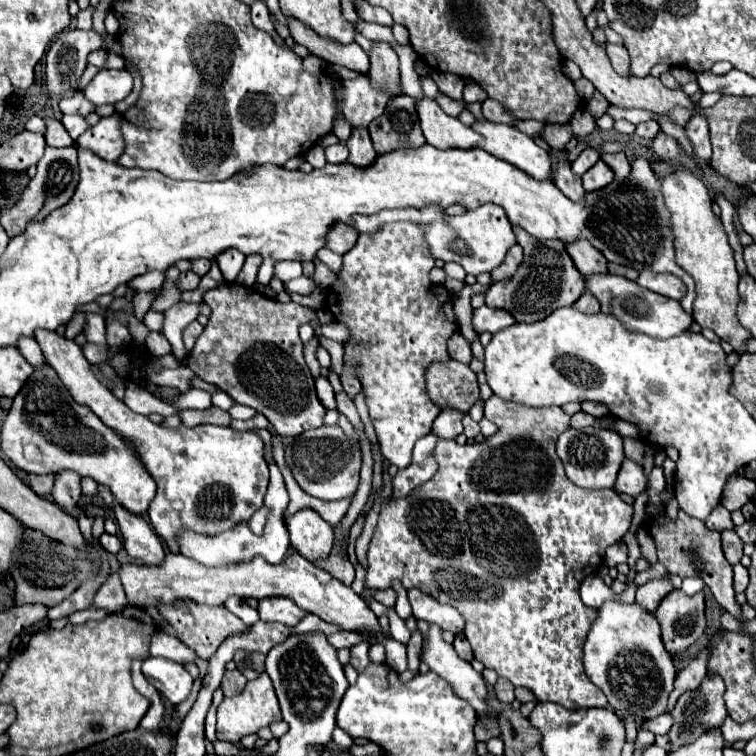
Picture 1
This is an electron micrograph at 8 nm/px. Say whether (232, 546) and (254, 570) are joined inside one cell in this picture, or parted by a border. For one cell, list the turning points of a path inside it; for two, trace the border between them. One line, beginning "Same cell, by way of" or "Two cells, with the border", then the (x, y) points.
Two cells, with the border (215, 568), (248, 563), (248, 560), (253, 560), (256, 556), (261, 556), (270, 564), (281, 563)

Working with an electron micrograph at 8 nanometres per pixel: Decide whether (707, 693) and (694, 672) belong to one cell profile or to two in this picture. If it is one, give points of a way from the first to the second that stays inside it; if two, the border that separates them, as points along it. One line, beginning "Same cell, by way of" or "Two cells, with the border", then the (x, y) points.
Two cells, with the border (670, 713), (675, 708), (677, 699), (687, 691), (696, 691), (706, 679), (706, 676)

